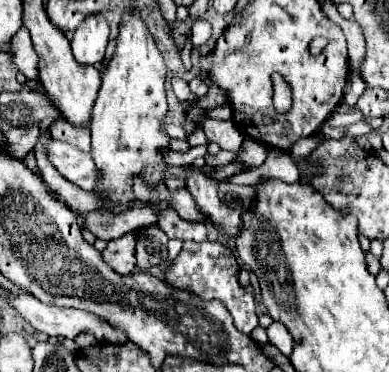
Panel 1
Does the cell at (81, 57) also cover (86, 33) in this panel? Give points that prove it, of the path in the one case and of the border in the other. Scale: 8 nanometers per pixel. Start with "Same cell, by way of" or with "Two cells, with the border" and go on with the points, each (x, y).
Same cell, by way of (80, 38)

